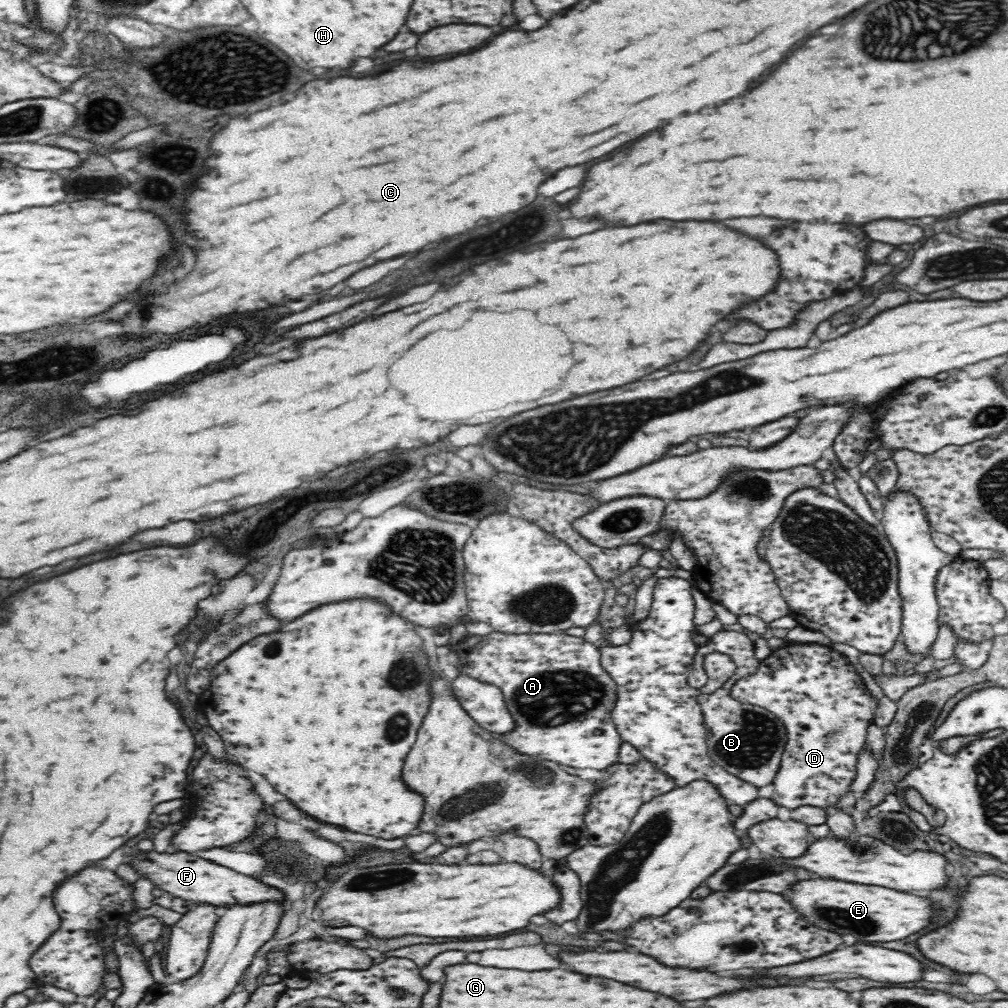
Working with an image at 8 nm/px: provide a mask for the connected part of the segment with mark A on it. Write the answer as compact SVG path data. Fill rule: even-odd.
M496 631L484 636L467 634L449 647L456 652L461 674L492 684L502 691L506 709L514 720L514 728L506 734L492 733L492 736L520 754L535 756L540 760L552 760L575 769L594 768L602 771L619 761L621 736L611 718L617 701L617 684L601 665L600 647L584 637L565 632L514 635Z

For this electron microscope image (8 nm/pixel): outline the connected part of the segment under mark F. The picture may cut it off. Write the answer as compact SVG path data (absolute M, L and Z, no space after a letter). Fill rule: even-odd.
M169 849L164 852L134 850L130 865L139 878L150 880L156 888L165 890L173 896L184 900L207 902L214 906L230 906L230 904L256 904L266 900L284 900L286 896L281 889L264 885L254 877L240 874L230 868L216 865L203 858L184 851L174 852Z

